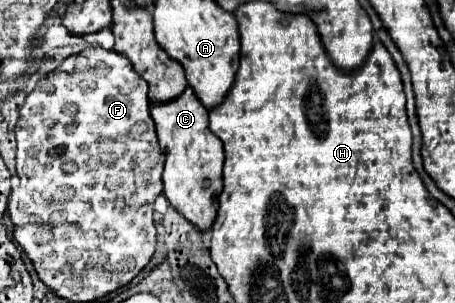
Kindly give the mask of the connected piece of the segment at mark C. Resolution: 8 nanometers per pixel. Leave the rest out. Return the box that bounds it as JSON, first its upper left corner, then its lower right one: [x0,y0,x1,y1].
[151,86,223,230]

